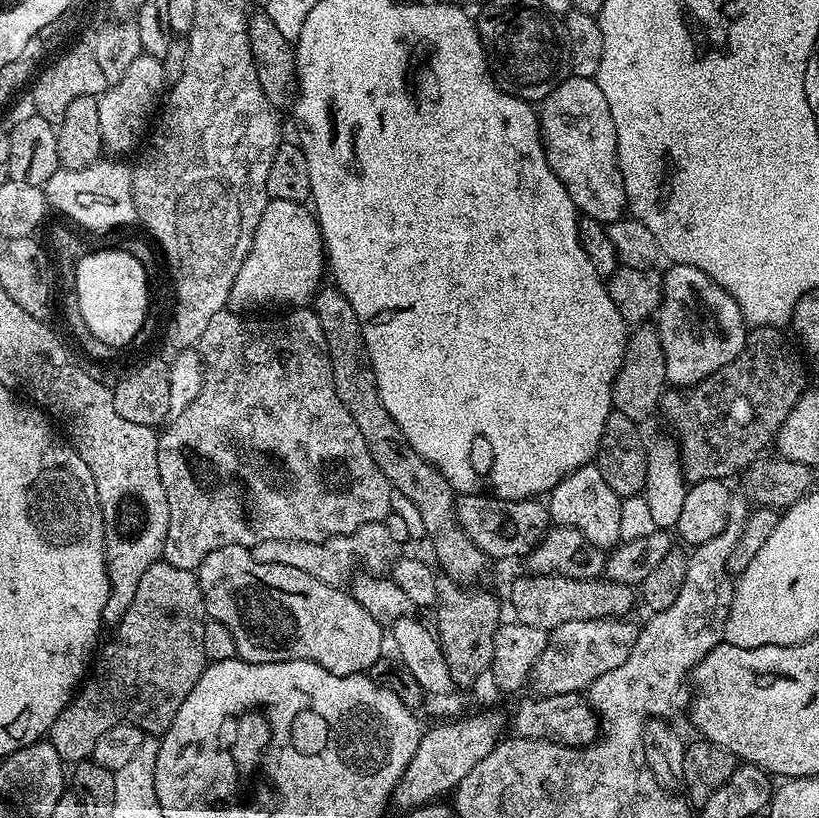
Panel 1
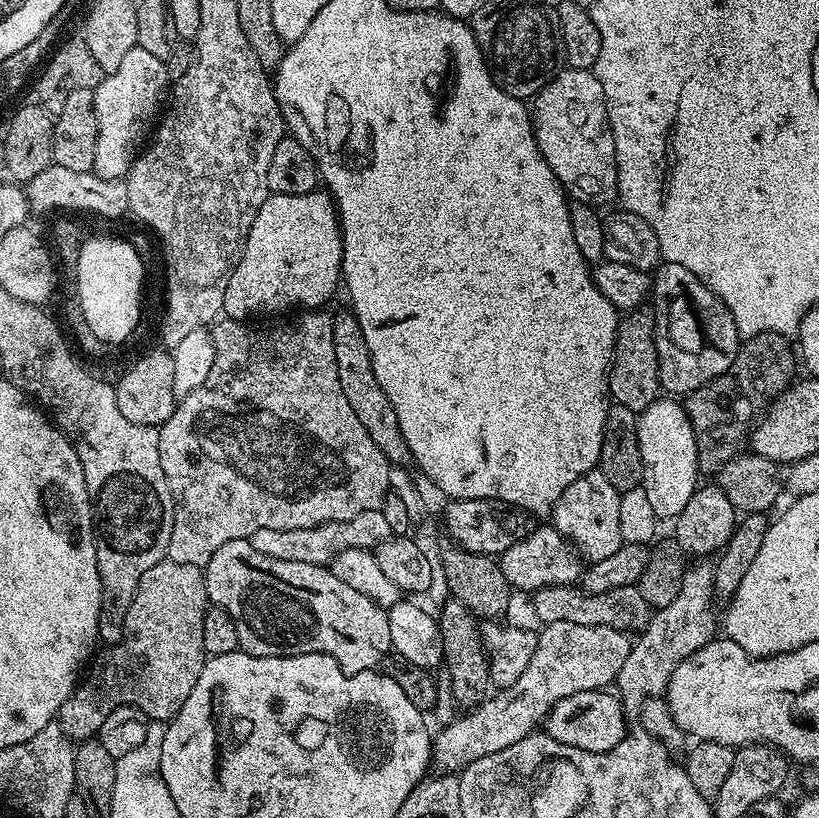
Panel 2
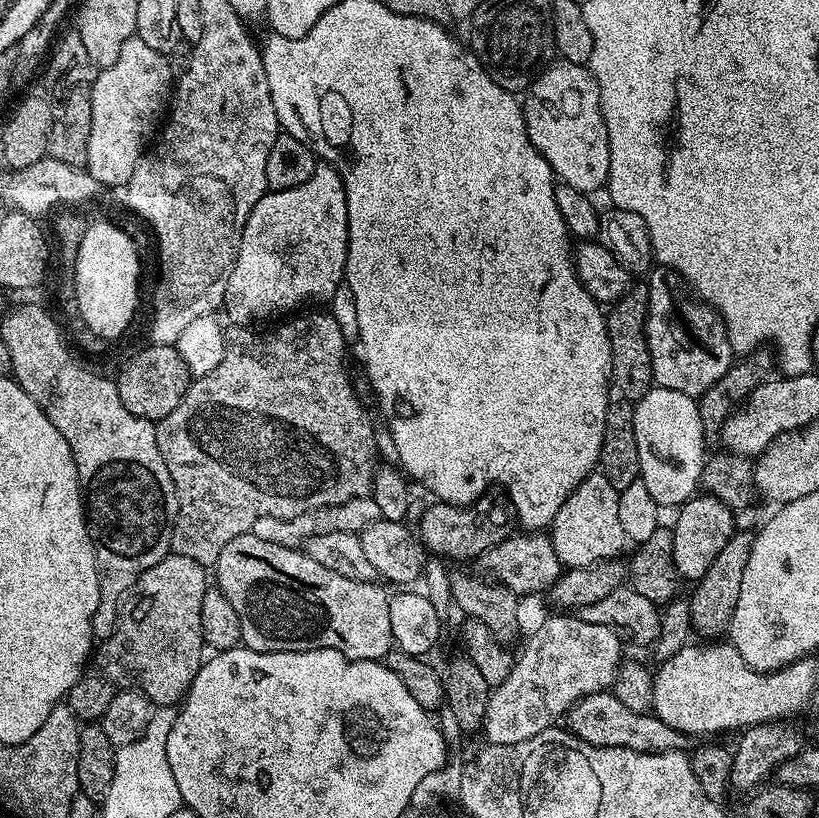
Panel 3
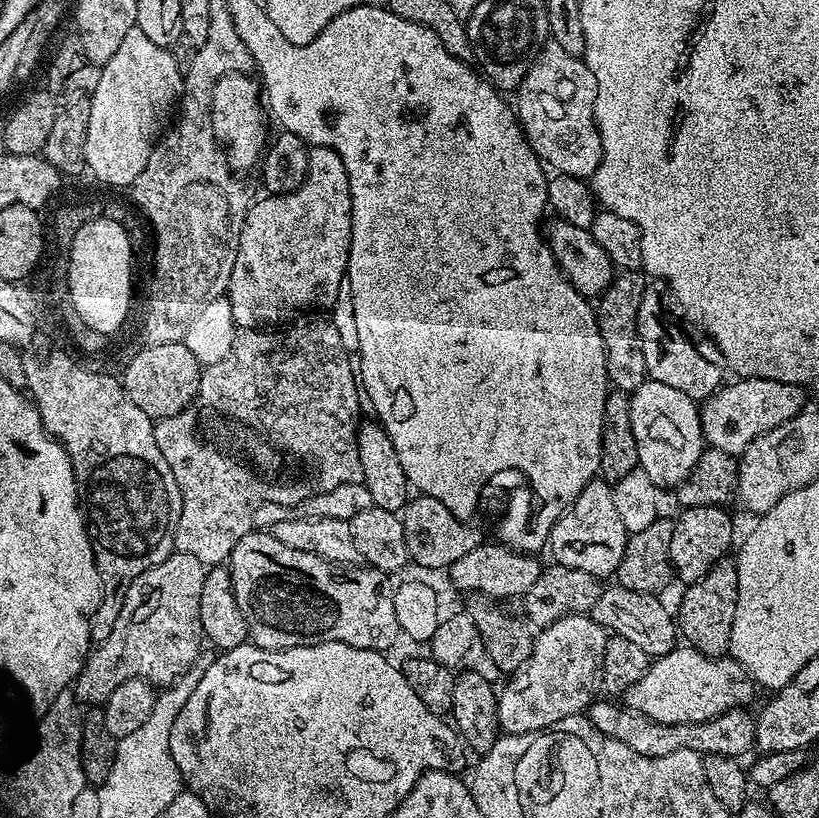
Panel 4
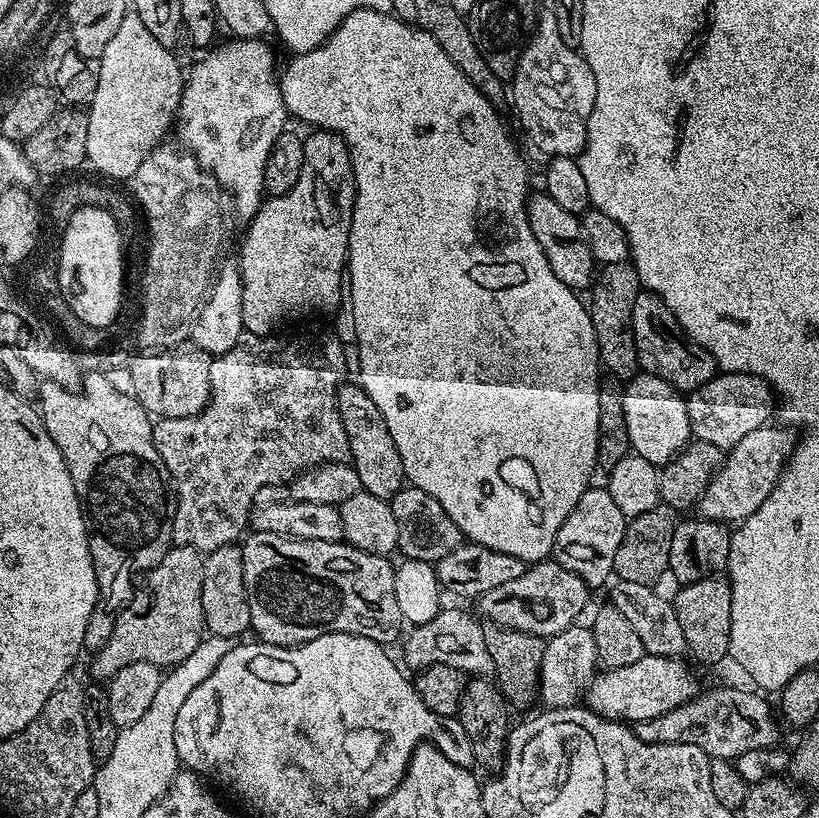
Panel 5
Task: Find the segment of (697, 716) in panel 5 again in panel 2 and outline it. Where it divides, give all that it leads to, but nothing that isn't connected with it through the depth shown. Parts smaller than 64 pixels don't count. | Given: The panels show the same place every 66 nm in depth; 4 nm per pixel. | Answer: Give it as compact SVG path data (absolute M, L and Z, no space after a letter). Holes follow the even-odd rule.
M582 690L582 694L570 694L570 698L562 698L544 717L543 731L554 742L562 742L566 746L574 746L587 752L609 752L614 750L624 736L629 734L628 720L624 717L626 708L619 695L608 690Z

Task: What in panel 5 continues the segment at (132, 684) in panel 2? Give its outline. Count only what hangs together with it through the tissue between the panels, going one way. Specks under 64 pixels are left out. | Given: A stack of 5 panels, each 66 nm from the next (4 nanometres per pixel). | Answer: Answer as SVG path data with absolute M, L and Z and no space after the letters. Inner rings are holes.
M192 548L168 549L153 568L147 569L144 585L114 616L110 638L93 656L92 676L96 682L107 682L135 660L150 662L167 670L182 662L206 635L202 614L202 570L204 556Z

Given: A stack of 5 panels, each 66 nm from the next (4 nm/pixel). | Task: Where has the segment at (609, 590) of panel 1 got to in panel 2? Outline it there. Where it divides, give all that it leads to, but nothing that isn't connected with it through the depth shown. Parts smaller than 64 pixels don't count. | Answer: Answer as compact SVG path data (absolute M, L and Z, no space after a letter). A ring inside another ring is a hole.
M550 586L531 593L532 612L540 619L541 625L554 622L574 622L578 626L602 626L617 628L619 632L639 634L644 631L653 616L646 598L642 598L639 587L622 586L606 594L590 594L576 586Z

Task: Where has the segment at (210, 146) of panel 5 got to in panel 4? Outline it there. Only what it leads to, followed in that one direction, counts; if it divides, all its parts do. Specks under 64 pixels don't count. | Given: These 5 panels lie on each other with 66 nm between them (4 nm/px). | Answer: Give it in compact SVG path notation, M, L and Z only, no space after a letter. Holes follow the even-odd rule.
M233 74L217 80L210 109L212 132L221 145L227 146L228 162L236 170L252 168L255 164L257 167L258 161L266 148L266 136L264 140L265 113L262 111L261 101L260 104L256 101L258 84L255 79L252 81L247 80L248 78L244 74ZM260 108L262 113L260 113Z

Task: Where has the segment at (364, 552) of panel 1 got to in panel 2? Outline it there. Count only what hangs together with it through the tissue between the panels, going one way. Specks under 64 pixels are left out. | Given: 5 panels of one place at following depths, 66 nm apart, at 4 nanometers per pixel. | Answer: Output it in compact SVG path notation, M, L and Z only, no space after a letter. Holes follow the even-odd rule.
M380 509L364 511L352 519L340 520L338 523L321 524L318 527L301 528L297 534L288 534L282 538L278 530L258 530L250 538L254 550L262 550L262 554L293 560L294 562L310 562L311 564L327 565L337 553L343 549L373 549L384 540L391 539L392 532L387 525L386 516Z

